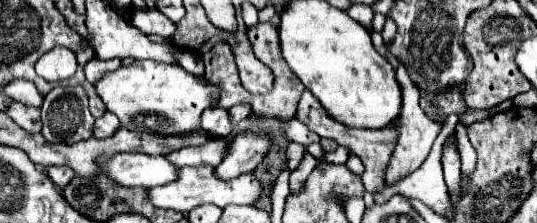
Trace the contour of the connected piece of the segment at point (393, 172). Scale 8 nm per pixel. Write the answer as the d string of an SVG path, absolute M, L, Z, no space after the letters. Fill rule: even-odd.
M399 61L396 70L396 79L402 89L402 115L398 119L398 123L394 123L394 127L402 127L402 135L398 137L398 151L394 151L394 159L390 159L388 163L388 171L386 171L386 183L394 183L406 175L410 175L414 169L420 167L420 163L428 157L432 143L436 139L436 135L440 133L442 125L434 123L432 119L426 117L426 113L420 109L420 92L416 84L411 80L404 64Z

